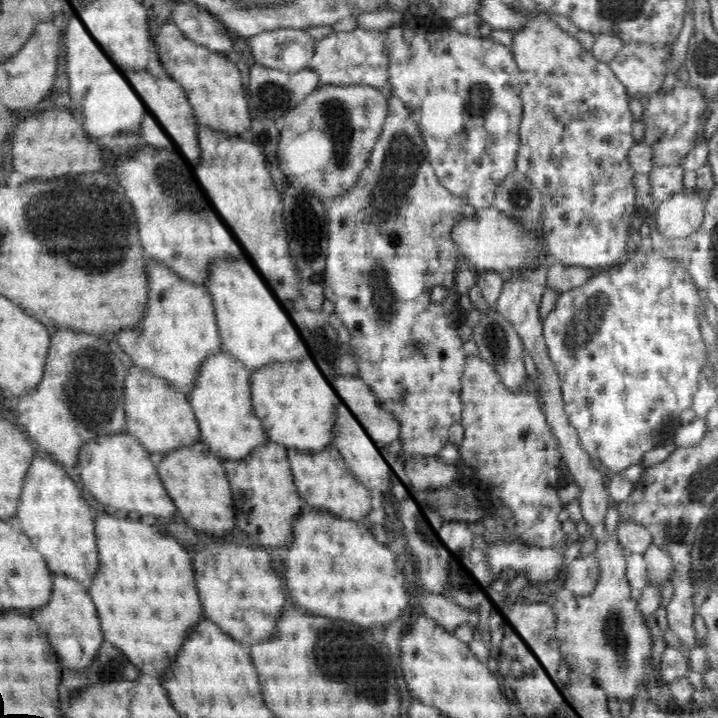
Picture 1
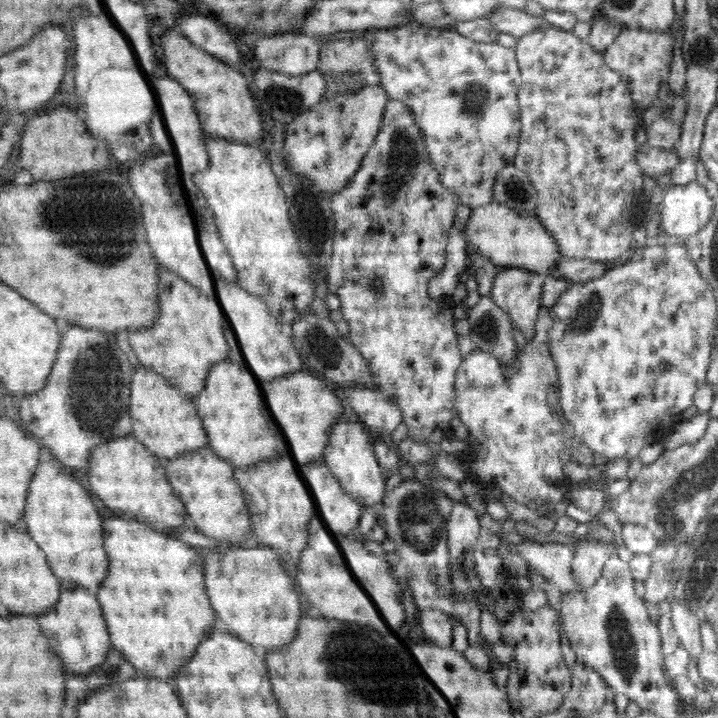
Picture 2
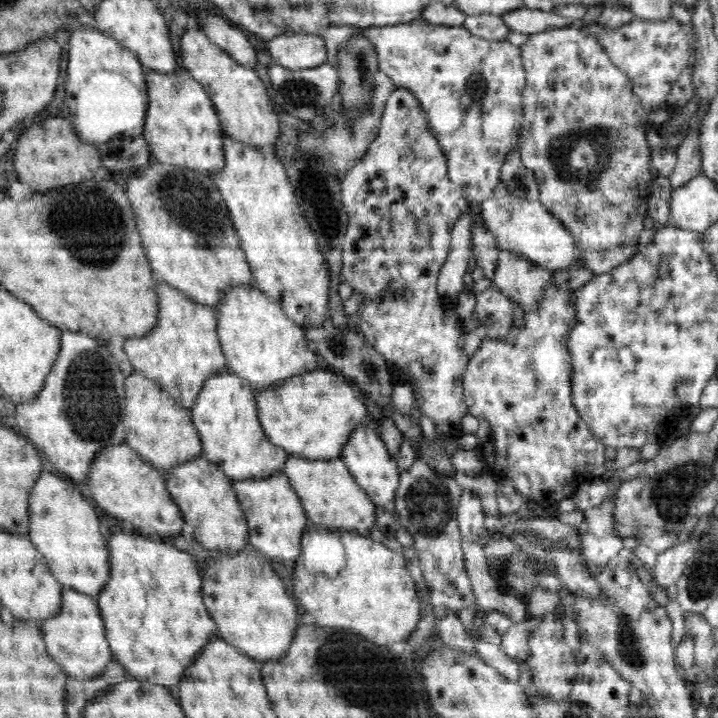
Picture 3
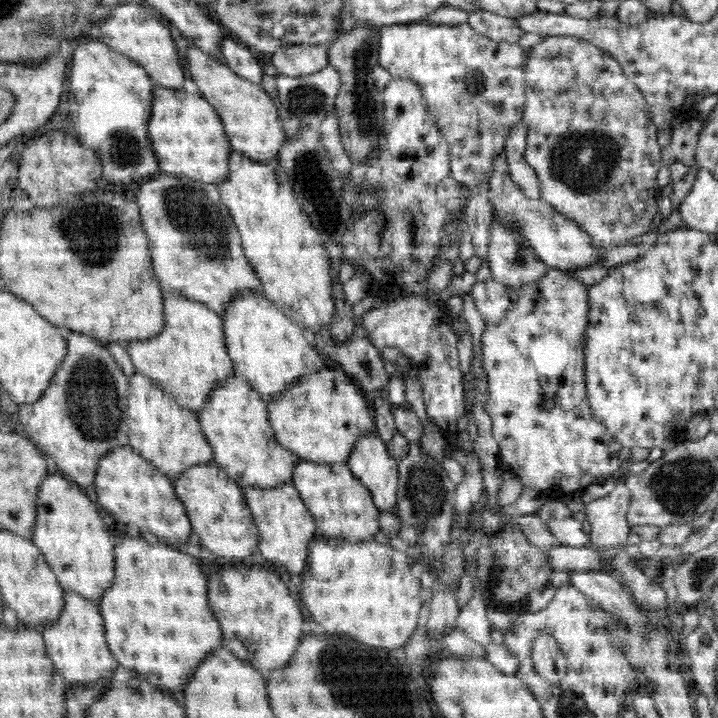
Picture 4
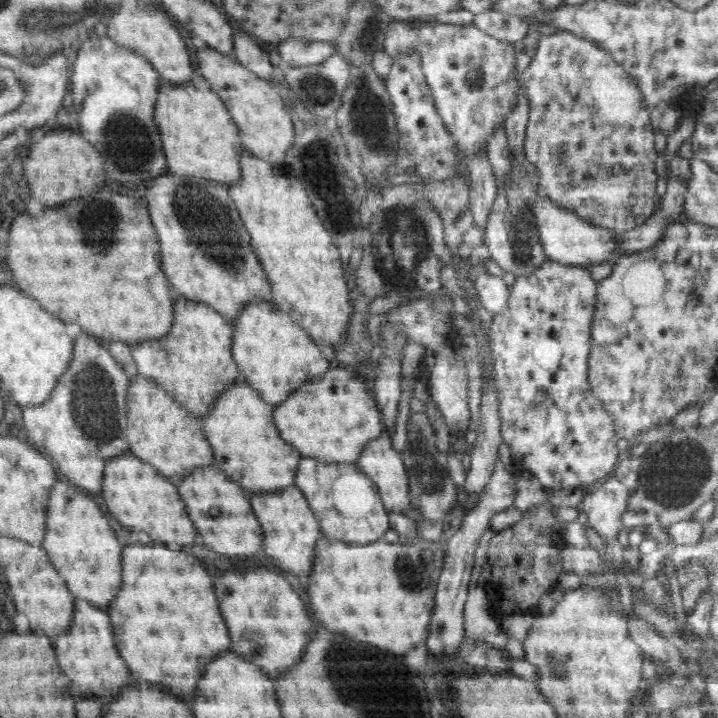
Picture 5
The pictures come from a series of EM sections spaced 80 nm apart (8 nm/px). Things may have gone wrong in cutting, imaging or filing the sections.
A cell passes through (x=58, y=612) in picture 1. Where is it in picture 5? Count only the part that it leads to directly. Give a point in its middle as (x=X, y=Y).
(x=88, y=654)

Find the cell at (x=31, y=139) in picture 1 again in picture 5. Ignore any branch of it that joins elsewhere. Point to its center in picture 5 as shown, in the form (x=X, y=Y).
(x=63, y=167)

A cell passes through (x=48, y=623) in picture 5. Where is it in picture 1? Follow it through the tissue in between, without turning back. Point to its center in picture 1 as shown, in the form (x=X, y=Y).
(x=9, y=567)

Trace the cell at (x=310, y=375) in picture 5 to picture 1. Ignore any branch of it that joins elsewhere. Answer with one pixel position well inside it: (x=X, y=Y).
(x=257, y=322)

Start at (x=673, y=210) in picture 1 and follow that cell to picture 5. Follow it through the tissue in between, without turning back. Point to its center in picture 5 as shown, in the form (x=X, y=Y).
(x=713, y=200)

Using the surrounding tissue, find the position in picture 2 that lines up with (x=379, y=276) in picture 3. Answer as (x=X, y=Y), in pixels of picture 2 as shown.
(x=373, y=279)

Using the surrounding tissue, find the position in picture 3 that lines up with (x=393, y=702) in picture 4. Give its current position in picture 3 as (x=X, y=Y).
(x=396, y=701)

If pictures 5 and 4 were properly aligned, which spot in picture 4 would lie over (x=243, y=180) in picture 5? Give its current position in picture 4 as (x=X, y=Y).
(x=239, y=184)

